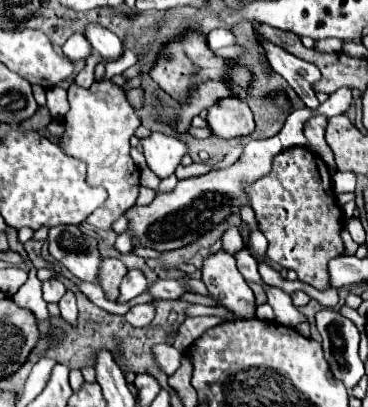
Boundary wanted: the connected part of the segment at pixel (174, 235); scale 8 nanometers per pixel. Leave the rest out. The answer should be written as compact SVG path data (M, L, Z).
M345 89L345 99L339 93L333 93L325 103L321 103L321 107L317 111L311 111L307 107L297 109L287 117L287 123L283 125L283 129L275 137L261 139L261 141L249 141L245 145L245 151L243 151L241 159L237 163L233 163L231 167L219 169L219 171L209 171L207 175L183 179L183 181L177 183L175 191L157 195L151 205L131 207L127 211L127 217L131 221L129 223L131 231L121 233L117 237L117 241L115 241L117 251L129 253L131 247L133 247L133 235L137 235L143 245L147 245L151 249L157 249L161 253L189 245L191 241L195 241L197 237L207 233L213 225L225 221L231 213L239 213L241 203L249 203L247 195L243 191L243 185L249 185L249 183L257 181L259 177L263 177L265 173L269 173L271 171L271 161L277 153L289 149L289 147L306 147L315 151L303 135L303 125L311 115L325 115L325 117L343 115L349 109L349 105L351 105L351 89Z

